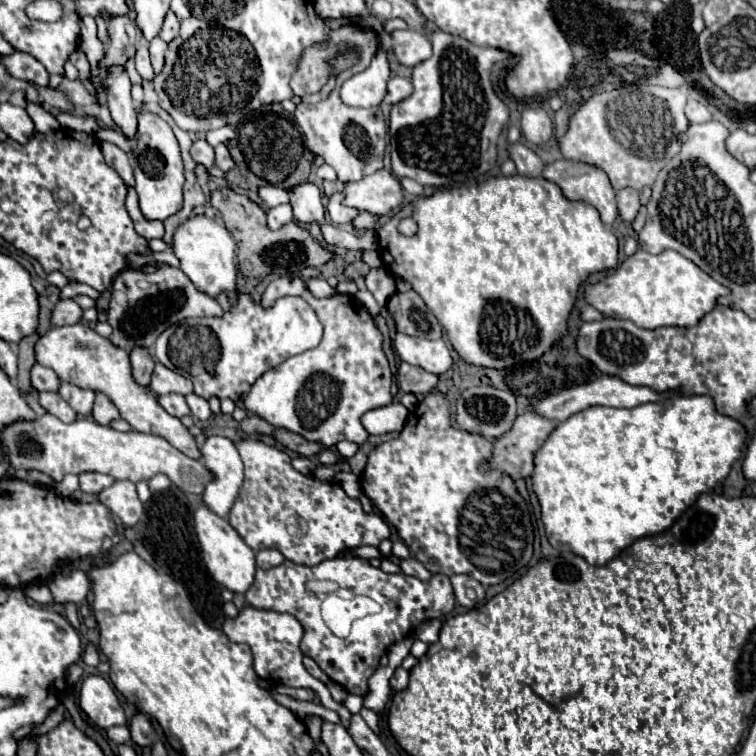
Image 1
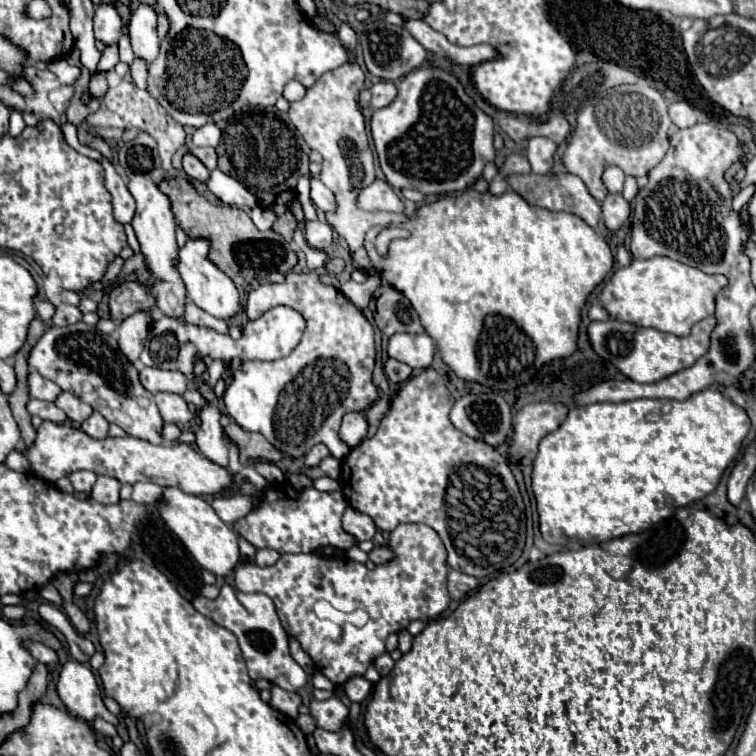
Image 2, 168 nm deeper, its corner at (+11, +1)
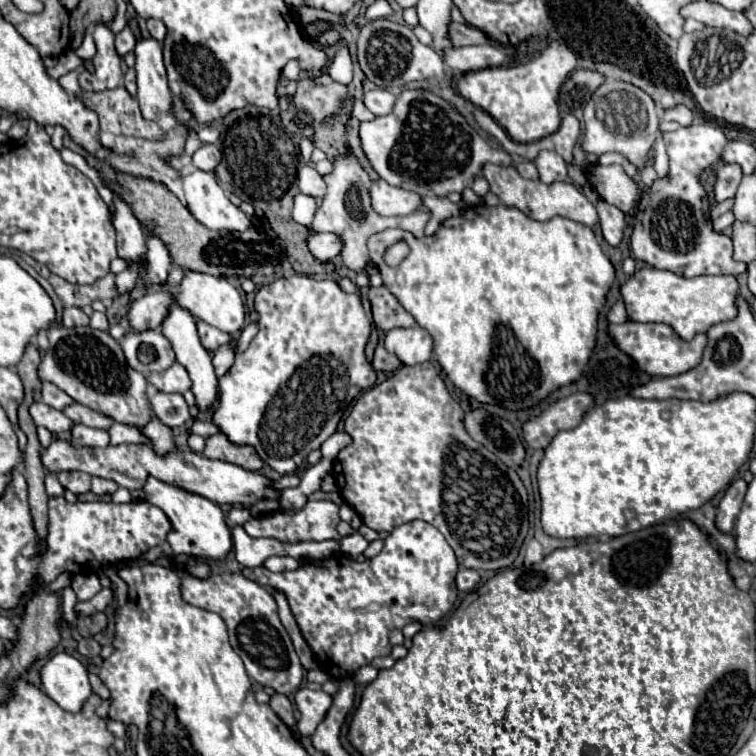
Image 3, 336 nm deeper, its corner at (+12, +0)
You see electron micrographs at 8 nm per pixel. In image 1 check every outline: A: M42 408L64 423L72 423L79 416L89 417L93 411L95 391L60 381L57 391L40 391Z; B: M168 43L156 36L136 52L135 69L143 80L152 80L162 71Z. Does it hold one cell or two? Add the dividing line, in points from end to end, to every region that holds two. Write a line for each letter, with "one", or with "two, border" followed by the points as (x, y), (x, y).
A: two, border (57, 391), (68, 404), (80, 415)
B: two, border (147, 43), (148, 55), (153, 72), (156, 75)

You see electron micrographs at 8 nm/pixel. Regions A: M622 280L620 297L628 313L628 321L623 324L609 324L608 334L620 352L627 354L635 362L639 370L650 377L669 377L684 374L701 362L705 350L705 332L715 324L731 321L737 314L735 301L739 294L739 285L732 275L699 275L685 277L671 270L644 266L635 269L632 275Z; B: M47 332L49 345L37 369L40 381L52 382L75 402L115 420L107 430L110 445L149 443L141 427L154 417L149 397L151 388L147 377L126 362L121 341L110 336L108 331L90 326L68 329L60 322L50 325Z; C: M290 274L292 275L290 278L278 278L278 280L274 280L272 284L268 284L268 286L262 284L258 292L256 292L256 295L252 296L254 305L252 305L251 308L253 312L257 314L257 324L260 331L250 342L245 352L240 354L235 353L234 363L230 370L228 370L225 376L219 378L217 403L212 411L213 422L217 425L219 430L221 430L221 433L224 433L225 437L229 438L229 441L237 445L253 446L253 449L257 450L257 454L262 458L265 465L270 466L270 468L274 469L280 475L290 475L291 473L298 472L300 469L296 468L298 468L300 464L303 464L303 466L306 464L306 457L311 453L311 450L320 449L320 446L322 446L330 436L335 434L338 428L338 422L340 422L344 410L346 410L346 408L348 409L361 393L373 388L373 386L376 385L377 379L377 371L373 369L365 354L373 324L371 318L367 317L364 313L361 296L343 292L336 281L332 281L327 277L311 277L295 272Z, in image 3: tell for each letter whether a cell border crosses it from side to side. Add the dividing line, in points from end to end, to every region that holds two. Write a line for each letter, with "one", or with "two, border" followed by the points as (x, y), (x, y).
A: two, border (629, 319), (641, 322), (665, 323), (687, 340), (698, 332), (704, 333)
B: two, border (115, 422), (134, 425), (140, 429)
C: one

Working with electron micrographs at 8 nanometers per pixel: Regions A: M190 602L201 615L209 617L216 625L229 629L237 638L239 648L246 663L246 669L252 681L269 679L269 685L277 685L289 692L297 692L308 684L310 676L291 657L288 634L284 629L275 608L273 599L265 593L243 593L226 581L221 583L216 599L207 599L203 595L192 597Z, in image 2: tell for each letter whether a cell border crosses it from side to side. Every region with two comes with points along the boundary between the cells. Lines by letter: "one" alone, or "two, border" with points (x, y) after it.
A: one

